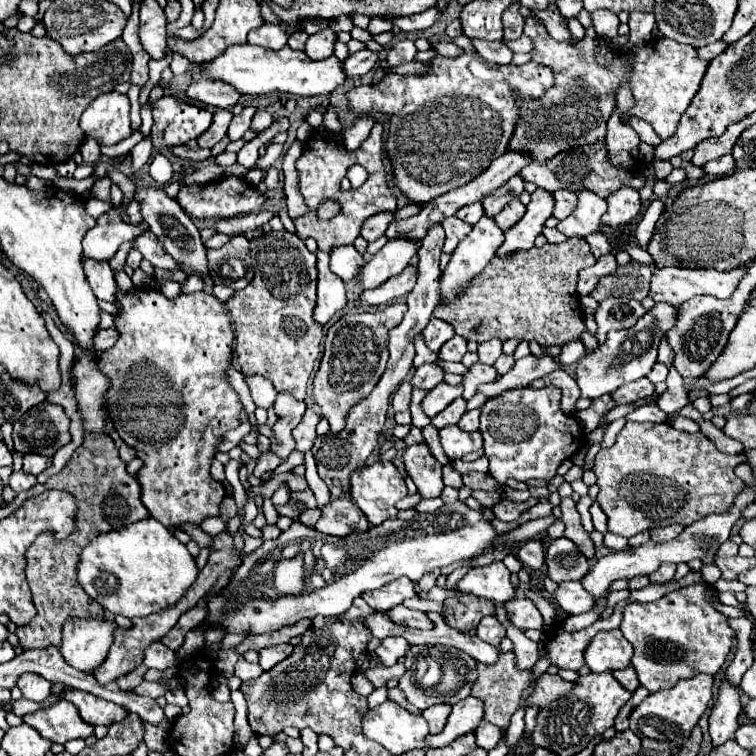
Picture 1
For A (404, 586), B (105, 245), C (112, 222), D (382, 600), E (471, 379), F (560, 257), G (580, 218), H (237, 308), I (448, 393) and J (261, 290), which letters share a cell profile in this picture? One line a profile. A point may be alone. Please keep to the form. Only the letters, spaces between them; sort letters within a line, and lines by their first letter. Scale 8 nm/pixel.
A D
B C
E
F
G
H J
I

